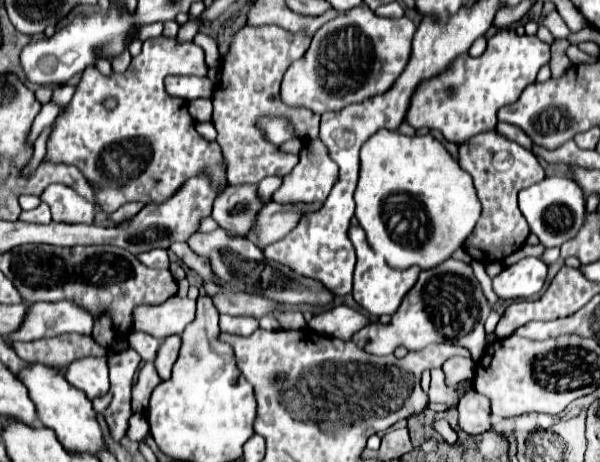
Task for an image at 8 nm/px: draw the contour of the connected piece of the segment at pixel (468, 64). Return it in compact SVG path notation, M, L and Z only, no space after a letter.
M511 29L497 31L481 57L461 55L443 73L421 81L411 97L405 121L419 129L439 129L451 143L463 143L469 137L495 129L497 111L517 101L521 91L535 81L537 71L549 63L549 45L537 37L519 37Z

